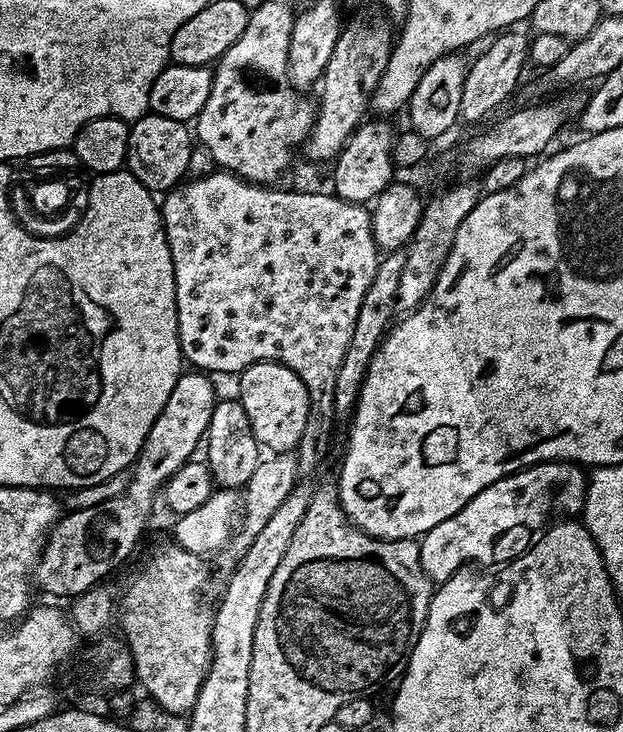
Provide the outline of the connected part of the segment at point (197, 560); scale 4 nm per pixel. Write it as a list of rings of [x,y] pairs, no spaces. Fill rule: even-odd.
[[[169,542],[164,544],[161,548],[156,548],[152,552],[152,557],[145,562],[140,568],[140,573],[129,582],[124,588],[124,597],[119,597],[118,612],[124,615],[124,636],[128,639],[126,645],[127,651],[132,658],[132,666],[134,669],[135,679],[140,680],[140,684],[145,688],[147,695],[154,702],[158,702],[158,706],[162,706],[167,712],[179,712],[181,714],[191,713],[194,702],[198,698],[198,692],[206,677],[208,677],[208,667],[212,664],[212,620],[214,612],[211,607],[209,609],[206,605],[200,604],[200,591],[208,584],[208,568],[204,565],[205,557],[203,555],[188,552],[180,544]]]

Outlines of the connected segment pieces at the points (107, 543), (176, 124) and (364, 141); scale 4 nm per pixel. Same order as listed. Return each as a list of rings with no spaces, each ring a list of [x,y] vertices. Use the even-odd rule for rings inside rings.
[[[188,370],[180,375],[174,390],[170,390],[170,398],[166,398],[166,406],[162,406],[158,418],[154,418],[154,426],[150,426],[150,434],[146,434],[142,442],[142,450],[136,457],[134,465],[136,477],[134,475],[131,477],[128,489],[121,496],[110,498],[98,506],[69,511],[56,521],[45,539],[40,560],[36,563],[34,580],[39,591],[41,588],[52,596],[69,596],[69,598],[81,596],[82,593],[89,592],[90,589],[104,582],[104,579],[135,550],[136,543],[139,542],[140,535],[143,534],[144,527],[152,516],[152,507],[155,506],[156,500],[158,504],[158,497],[161,495],[164,484],[181,466],[197,455],[195,454],[196,447],[199,444],[201,447],[205,439],[210,414],[218,399],[212,380],[211,375],[199,370]]]
[[[146,114],[128,129],[127,171],[153,194],[164,194],[188,176],[188,165],[194,149],[194,136],[183,120]]]
[[[365,119],[360,127],[352,133],[352,137],[344,143],[344,149],[337,154],[334,161],[336,169],[332,172],[331,191],[338,198],[351,204],[367,205],[382,194],[393,183],[394,165],[392,162],[392,147],[397,133],[387,124],[387,119]]]

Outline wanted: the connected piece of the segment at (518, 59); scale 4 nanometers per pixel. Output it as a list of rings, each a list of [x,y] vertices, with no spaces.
[[[504,30],[495,37],[496,40],[476,61],[467,65],[464,73],[464,89],[462,90],[462,106],[460,120],[463,123],[476,124],[487,118],[491,112],[499,113],[504,102],[511,98],[520,84],[520,75],[524,72],[524,63],[529,63],[529,33]]]

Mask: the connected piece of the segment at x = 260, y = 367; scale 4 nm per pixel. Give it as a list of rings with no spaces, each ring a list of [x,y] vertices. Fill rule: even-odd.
[[[259,360],[254,366],[239,373],[238,380],[238,398],[246,410],[246,418],[250,418],[256,441],[272,454],[292,452],[300,443],[302,430],[306,430],[308,413],[306,386],[300,381],[298,374],[273,360]]]

